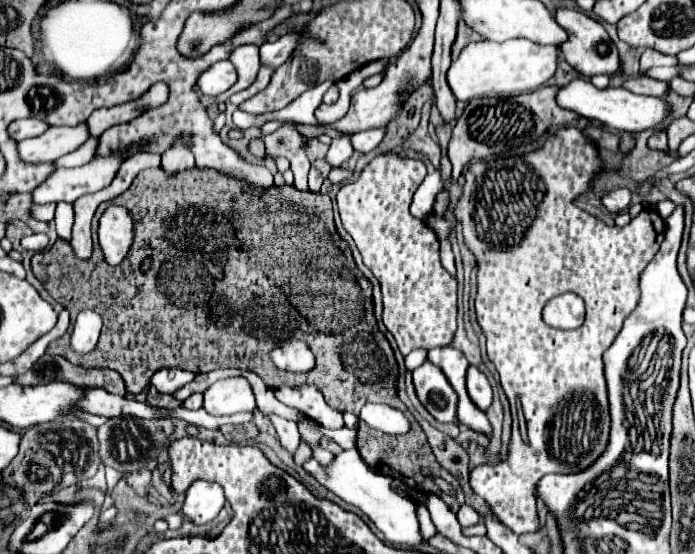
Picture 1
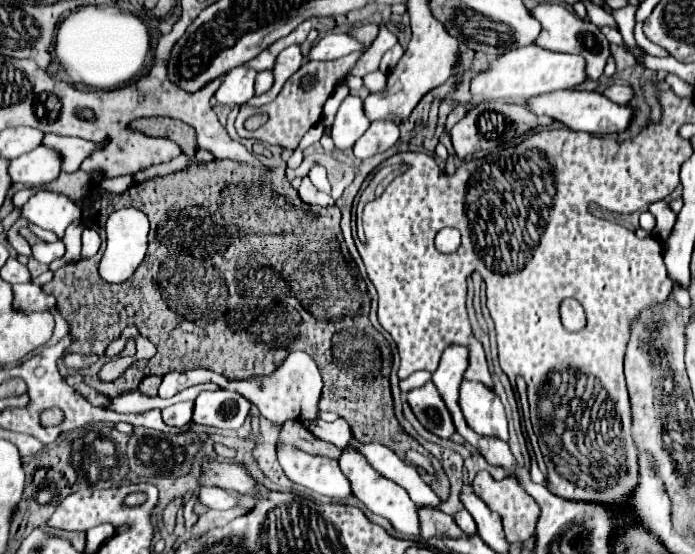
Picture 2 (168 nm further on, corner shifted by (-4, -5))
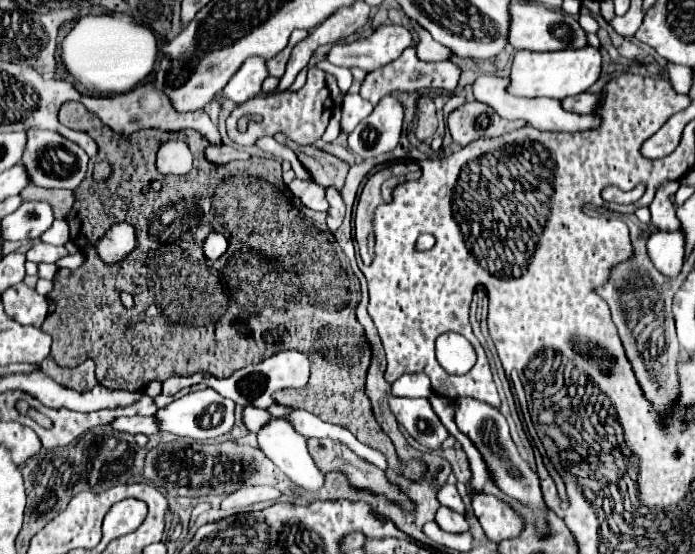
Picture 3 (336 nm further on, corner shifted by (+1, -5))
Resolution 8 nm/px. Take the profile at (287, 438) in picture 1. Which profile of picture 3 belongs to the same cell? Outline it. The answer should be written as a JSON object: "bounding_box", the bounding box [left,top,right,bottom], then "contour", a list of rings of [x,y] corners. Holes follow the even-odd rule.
{"bounding_box":[257,419,323,491],"contour":[[[271,419],[257,433],[259,449],[299,487],[319,491],[323,487],[323,473],[307,453],[305,437],[283,419]]]}

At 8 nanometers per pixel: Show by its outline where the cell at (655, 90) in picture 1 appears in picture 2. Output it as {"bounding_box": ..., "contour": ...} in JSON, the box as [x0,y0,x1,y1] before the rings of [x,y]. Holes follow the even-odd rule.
{"bounding_box":[604,85,634,103],"contour":[[[610,85],[604,89],[604,95],[616,103],[630,103],[634,99],[634,89],[630,85]]]}

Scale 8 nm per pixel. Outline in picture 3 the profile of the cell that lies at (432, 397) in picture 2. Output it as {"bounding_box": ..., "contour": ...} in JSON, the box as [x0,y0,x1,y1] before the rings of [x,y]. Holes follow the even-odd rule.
{"bounding_box":[389,397,449,449],"contour":[[[389,397],[389,407],[407,433],[427,449],[439,449],[449,437],[447,429],[429,405],[429,399]]]}

